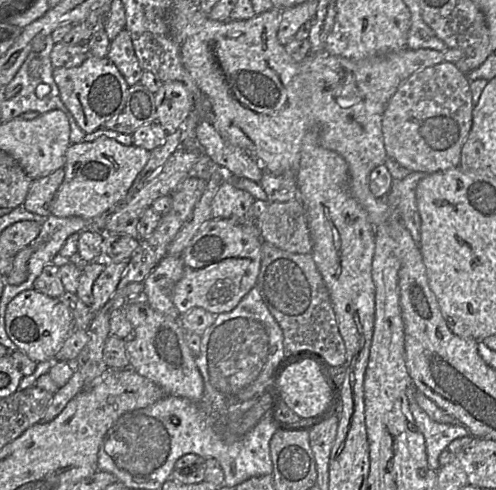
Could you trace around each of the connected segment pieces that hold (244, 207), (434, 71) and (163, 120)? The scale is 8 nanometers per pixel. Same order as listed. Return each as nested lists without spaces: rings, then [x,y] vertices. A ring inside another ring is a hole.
[[[229,180],[224,181],[213,198],[211,219],[245,218],[255,201],[249,192],[235,187]]]
[[[442,62],[413,73],[399,86],[396,93],[388,102],[383,115],[382,133],[388,159],[394,160],[404,168],[408,169],[410,172],[419,172],[423,174],[432,174],[459,166],[461,159],[461,150],[472,127],[472,112],[474,107],[475,105],[472,102],[472,93],[470,90],[470,81],[468,80],[467,75],[459,70],[455,63]]]
[[[170,81],[155,93],[156,121],[170,134],[175,132],[194,109],[194,99],[180,81]]]

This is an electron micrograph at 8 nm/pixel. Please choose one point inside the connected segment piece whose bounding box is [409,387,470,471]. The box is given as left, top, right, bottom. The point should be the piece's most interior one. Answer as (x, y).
(438, 436)

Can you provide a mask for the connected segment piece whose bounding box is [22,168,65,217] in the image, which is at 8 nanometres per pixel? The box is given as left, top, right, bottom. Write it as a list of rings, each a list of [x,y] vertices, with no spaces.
[[[60,168],[47,176],[33,179],[22,206],[41,216],[51,215],[52,204],[64,176],[64,168]]]

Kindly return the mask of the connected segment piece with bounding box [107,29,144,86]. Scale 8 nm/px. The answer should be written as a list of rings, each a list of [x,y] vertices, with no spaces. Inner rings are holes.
[[[122,30],[111,40],[107,58],[115,64],[129,86],[139,83],[144,70],[139,64],[131,35],[127,30]]]

